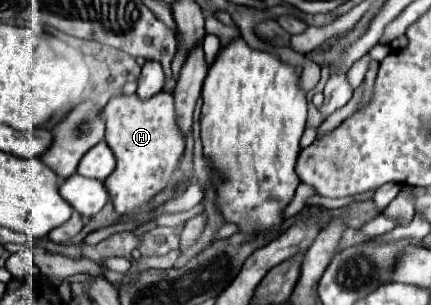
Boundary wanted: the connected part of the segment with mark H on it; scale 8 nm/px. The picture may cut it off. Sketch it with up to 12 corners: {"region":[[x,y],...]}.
{"region":[[173,96],[103,108],[117,214],[173,182],[185,150]]}

